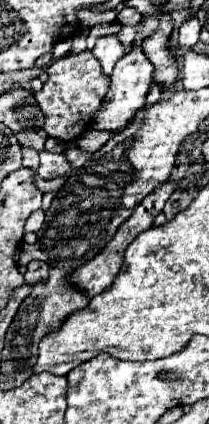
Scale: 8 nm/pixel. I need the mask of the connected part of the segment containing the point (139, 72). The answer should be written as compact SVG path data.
M132 45L130 51L114 65L112 71L112 85L104 97L104 103L100 111L96 111L92 127L94 129L108 129L108 131L120 131L124 129L134 113L146 103L146 93L152 85L152 63L148 63L148 57L144 55L144 49L140 45Z

